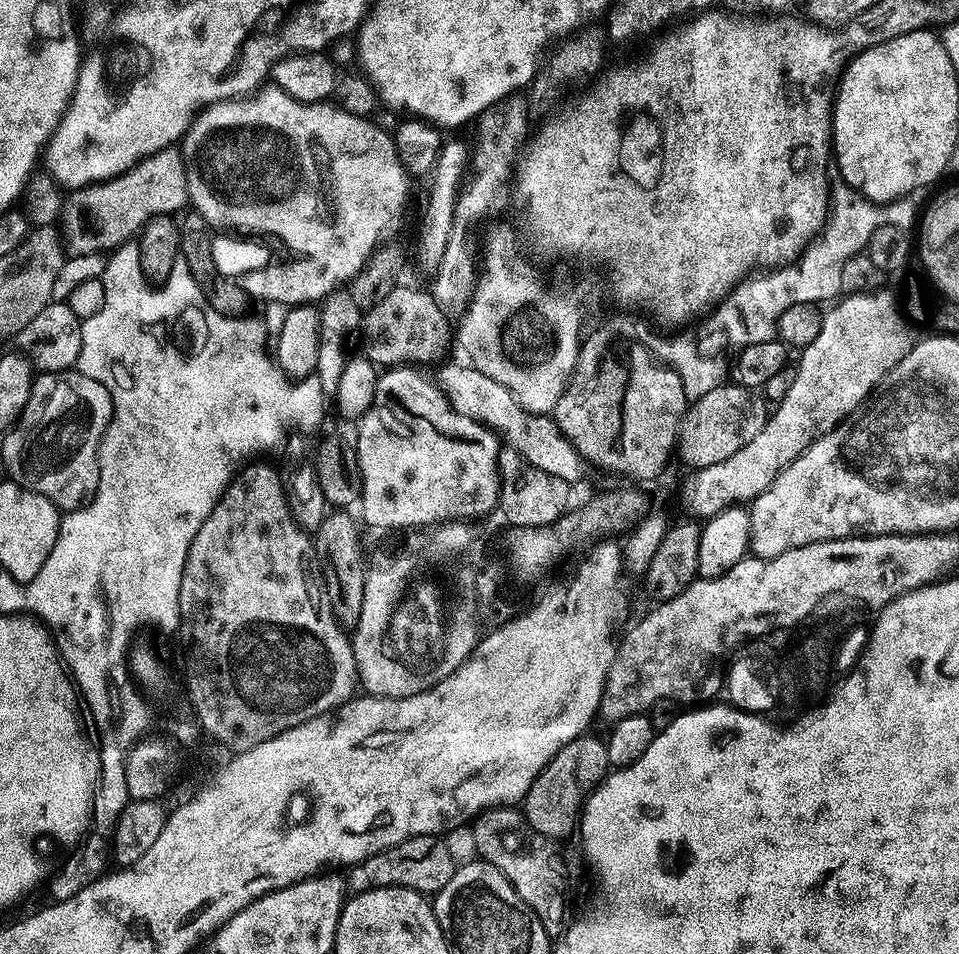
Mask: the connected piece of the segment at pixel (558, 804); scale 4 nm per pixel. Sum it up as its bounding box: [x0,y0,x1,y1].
[522,734,610,841]

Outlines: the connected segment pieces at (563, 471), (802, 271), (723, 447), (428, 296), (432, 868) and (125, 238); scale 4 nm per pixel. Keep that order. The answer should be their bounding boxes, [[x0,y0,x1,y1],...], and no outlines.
[[434,363,585,482],[730,182,912,349],[675,382,769,470],[362,286,454,366],[346,836,458,894],[62,147,188,255]]

